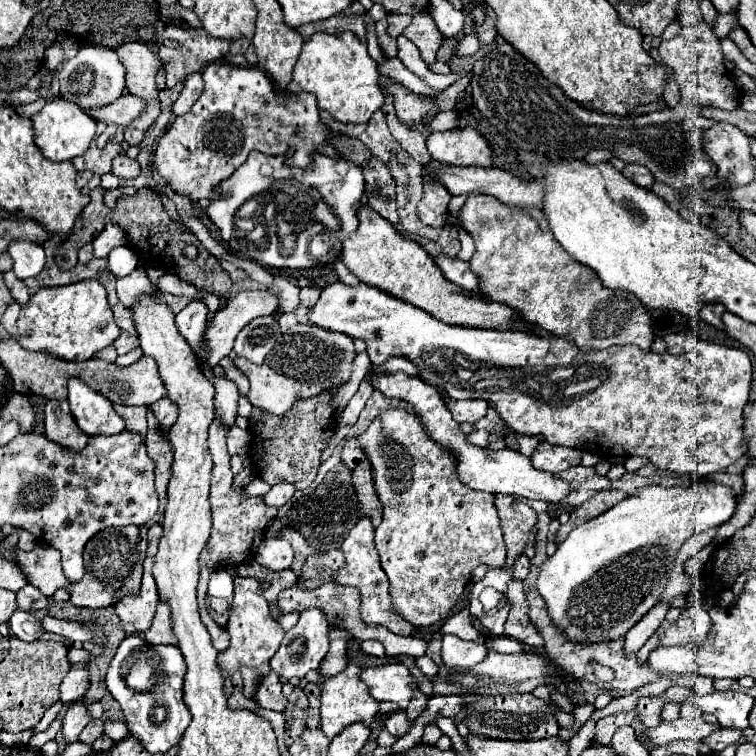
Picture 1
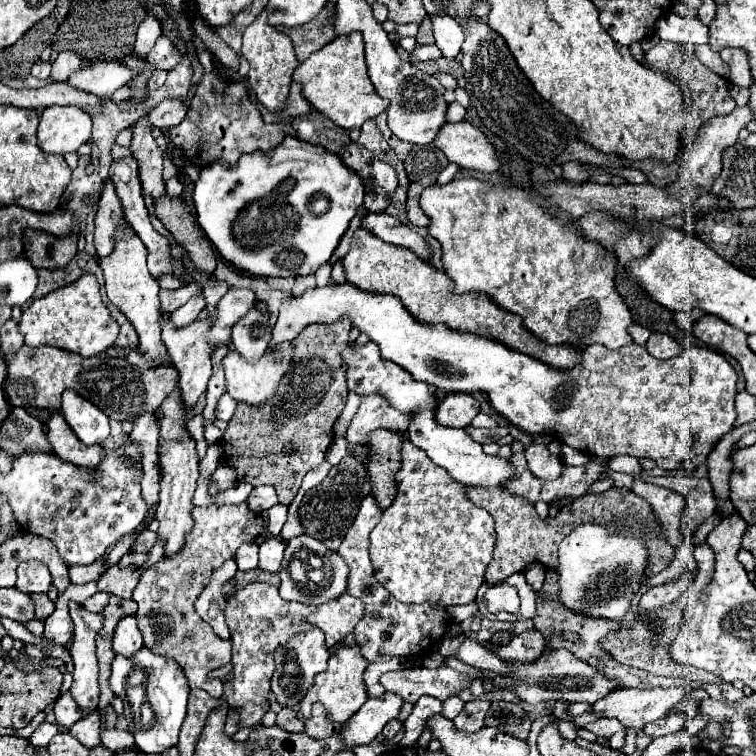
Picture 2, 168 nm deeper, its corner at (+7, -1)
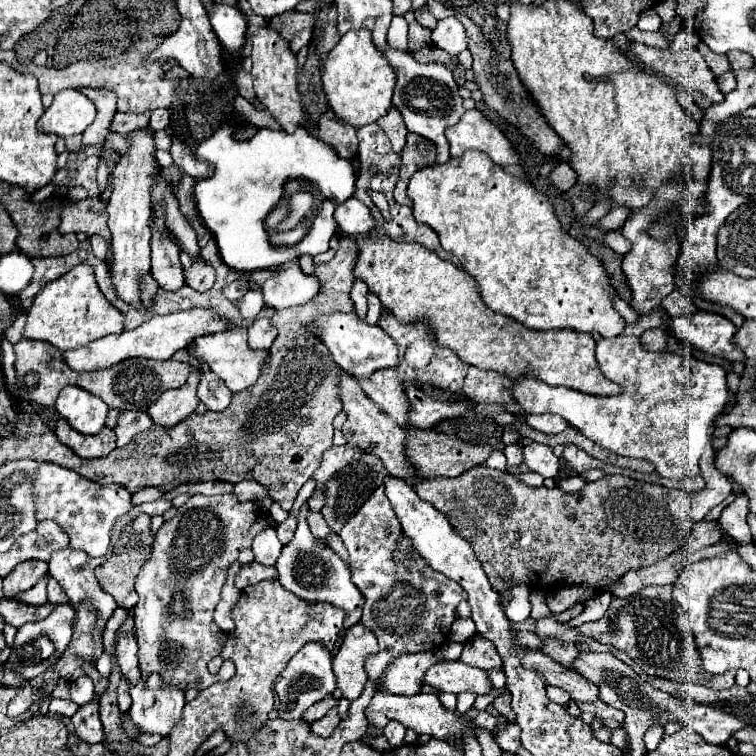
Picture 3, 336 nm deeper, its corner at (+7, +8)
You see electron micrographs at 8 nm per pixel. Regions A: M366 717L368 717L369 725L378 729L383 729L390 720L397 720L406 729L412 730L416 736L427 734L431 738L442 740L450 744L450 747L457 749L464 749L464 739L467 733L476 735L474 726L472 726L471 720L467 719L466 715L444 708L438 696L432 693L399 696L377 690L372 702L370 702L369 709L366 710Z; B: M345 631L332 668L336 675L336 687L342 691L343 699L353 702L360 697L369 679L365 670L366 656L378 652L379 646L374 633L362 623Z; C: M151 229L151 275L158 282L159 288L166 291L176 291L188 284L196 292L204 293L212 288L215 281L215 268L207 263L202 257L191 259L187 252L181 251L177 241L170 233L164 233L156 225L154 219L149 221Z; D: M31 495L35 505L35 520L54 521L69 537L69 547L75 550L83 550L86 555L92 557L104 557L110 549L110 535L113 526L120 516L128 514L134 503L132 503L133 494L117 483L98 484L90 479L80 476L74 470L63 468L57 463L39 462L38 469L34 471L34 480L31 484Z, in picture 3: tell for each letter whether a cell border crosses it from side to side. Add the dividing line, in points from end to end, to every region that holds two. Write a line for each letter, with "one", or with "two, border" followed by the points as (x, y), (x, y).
A: one
B: one
C: two, border (180, 250), (179, 259), (183, 268), (185, 283)
D: one

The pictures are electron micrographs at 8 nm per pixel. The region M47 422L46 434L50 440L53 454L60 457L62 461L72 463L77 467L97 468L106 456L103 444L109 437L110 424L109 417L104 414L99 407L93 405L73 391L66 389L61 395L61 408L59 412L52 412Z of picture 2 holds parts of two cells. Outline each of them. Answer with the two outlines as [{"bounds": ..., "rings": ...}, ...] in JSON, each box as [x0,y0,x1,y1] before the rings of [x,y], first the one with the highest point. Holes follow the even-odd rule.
[{"bounds":[59,389,109,445],"rings":[[[73,389],[63,391],[59,412],[84,445],[104,444],[109,437],[109,417]]]},{"bounds":[46,412,106,468],"rings":[[[52,412],[47,422],[46,434],[50,440],[53,454],[62,461],[72,463],[77,467],[97,468],[106,456],[103,444],[84,445],[78,439],[70,425],[66,423],[61,412]]]}]

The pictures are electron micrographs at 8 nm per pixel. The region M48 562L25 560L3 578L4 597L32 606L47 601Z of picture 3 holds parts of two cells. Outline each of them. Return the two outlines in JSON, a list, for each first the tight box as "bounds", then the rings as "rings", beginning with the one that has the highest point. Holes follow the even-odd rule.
[{"bounds":[3,560,48,599],"rings":[[[25,560],[17,564],[13,572],[3,578],[4,597],[13,599],[13,596],[33,588],[38,581],[47,576],[48,562],[42,560]]]},{"bounds":[13,577,49,606],"rings":[[[44,577],[34,585],[30,590],[26,590],[25,592],[20,592],[13,596],[13,599],[16,602],[22,602],[24,604],[32,605],[32,606],[40,606],[41,604],[45,604],[47,601],[47,583],[49,582],[49,578]]]}]

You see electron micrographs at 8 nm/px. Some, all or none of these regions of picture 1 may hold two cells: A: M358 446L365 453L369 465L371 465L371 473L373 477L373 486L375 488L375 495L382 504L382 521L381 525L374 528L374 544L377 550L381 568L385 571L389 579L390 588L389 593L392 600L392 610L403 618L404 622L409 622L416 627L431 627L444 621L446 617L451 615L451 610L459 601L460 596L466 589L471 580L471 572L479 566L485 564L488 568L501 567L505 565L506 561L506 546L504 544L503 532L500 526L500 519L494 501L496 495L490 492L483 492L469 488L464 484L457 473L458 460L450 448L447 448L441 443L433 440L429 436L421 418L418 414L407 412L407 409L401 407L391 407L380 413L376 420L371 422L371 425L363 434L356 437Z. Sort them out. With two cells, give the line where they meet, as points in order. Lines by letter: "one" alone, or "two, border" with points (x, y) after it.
A: one

